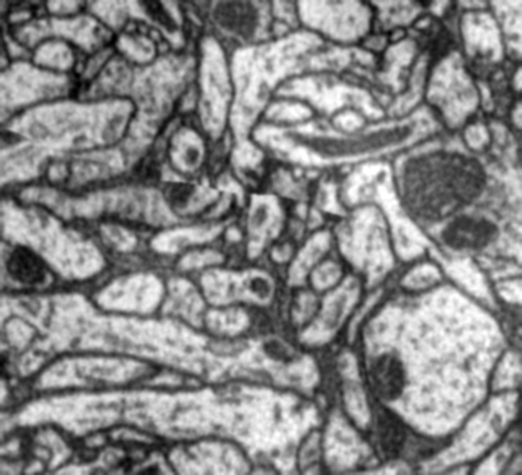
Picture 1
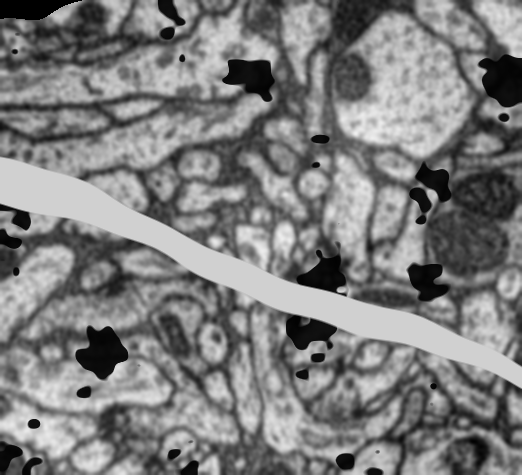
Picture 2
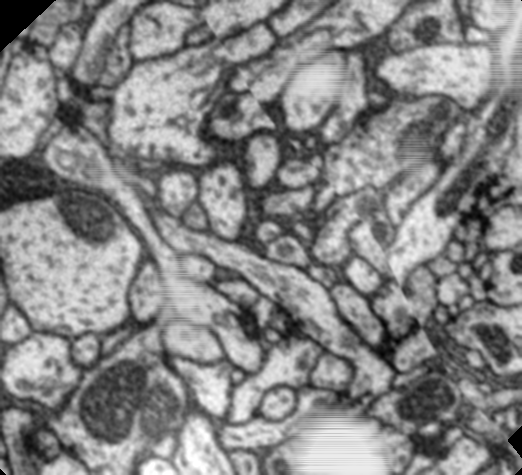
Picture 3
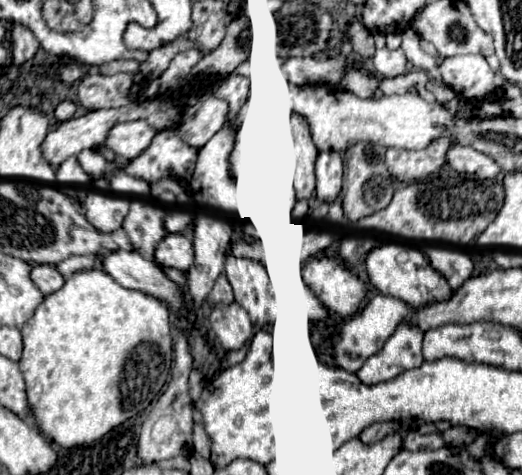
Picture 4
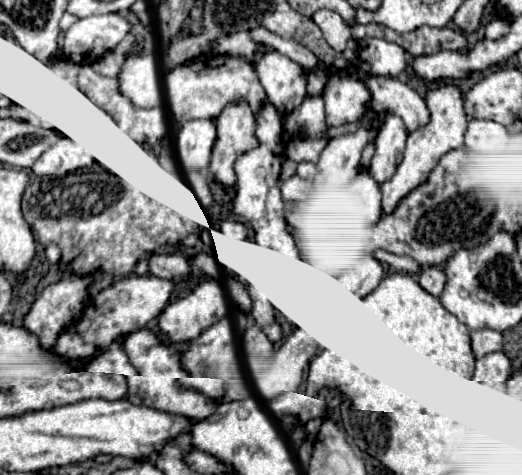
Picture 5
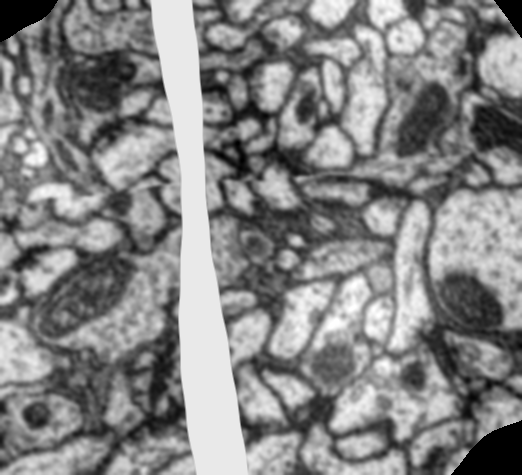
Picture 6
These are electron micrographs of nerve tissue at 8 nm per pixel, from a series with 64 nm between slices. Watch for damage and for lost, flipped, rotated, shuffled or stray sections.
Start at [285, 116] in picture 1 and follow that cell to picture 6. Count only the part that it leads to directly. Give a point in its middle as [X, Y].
[212, 107]

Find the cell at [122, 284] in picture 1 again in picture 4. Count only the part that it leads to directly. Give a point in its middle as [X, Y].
[395, 269]

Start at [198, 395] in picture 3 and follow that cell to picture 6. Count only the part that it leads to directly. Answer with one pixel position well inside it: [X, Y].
[333, 76]

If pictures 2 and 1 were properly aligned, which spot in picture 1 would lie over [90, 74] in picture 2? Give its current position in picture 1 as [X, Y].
[128, 418]

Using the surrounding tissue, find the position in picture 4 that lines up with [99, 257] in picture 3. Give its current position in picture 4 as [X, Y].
[127, 329]

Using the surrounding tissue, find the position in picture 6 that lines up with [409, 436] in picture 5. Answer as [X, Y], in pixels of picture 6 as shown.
[506, 290]

